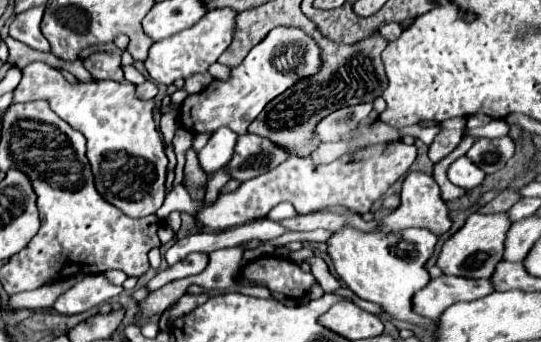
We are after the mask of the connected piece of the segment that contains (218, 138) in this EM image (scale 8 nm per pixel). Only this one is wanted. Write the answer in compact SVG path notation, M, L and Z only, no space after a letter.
M222 128L222 130L216 130L212 134L212 138L208 140L208 144L198 152L198 162L200 162L200 168L206 172L206 174L214 174L216 170L220 170L230 154L232 154L232 148L234 148L234 142L236 142L236 134L228 128Z

